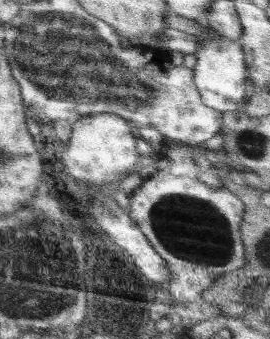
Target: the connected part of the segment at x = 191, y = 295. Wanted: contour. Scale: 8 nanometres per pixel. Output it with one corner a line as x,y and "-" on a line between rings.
171,143
169,147
163,147
163,153
167,155
169,165
143,179
141,187
134,189
128,197
128,216
167,262
170,267
168,291
175,302
185,305
201,300
204,289
246,264
240,234
245,208
236,195
227,195
199,180
199,167
191,159
187,147

